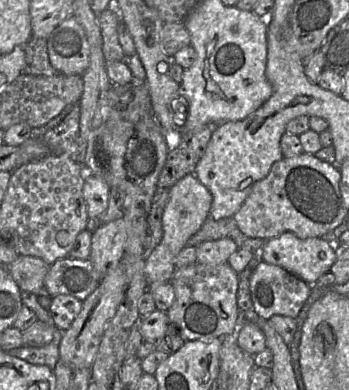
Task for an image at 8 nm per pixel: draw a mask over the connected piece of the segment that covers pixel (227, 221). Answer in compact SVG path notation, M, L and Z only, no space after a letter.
M210 216L202 227L188 240L186 246L197 247L206 241L214 241L222 238L232 239L238 248L249 251L260 251L267 240L250 238L243 234L233 217L214 220Z

